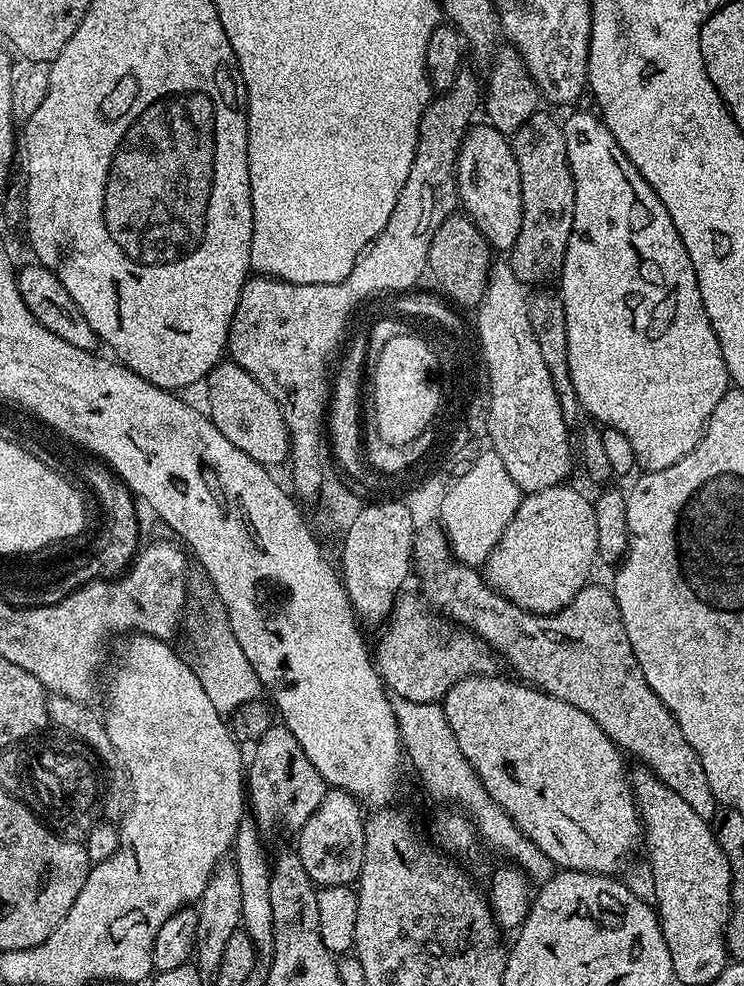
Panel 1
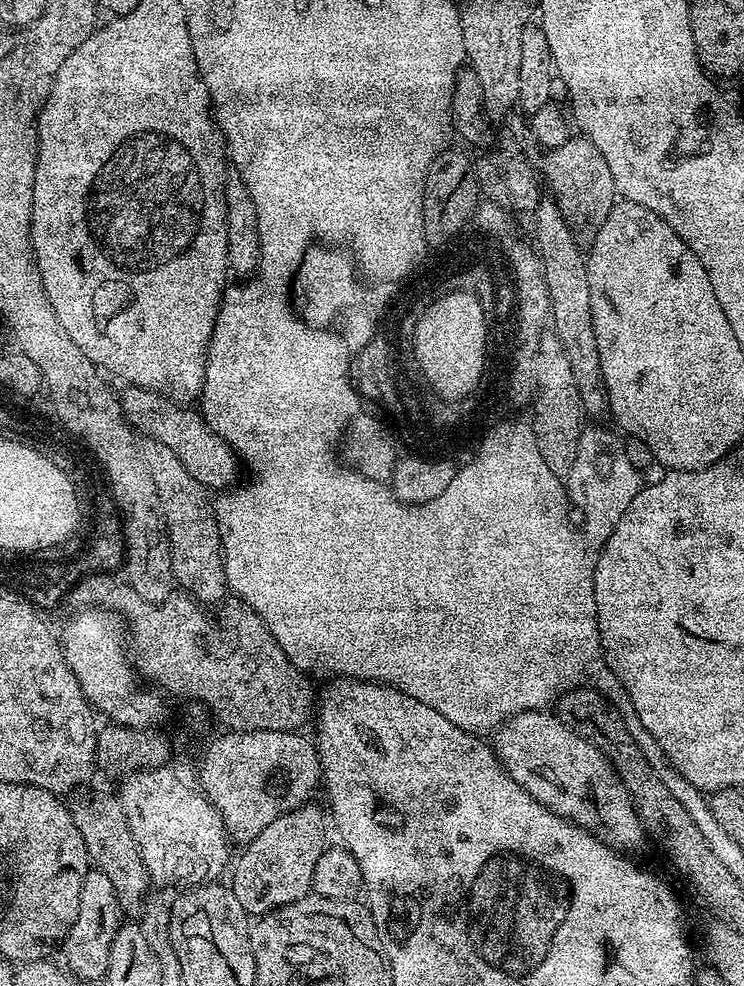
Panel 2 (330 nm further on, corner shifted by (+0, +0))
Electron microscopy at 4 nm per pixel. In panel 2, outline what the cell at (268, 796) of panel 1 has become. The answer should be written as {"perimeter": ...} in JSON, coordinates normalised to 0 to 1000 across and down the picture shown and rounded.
{"perimeter":[[[411,814],[405,819],[368,830],[368,834],[363,834],[363,838],[358,838],[352,846],[347,846],[347,850],[327,857],[324,864],[328,865],[319,872],[316,869],[309,900],[315,911],[320,911],[325,923],[335,930],[352,930],[419,905],[422,878],[438,859],[438,828],[437,825],[435,828],[430,825],[430,819],[423,814]]]}

